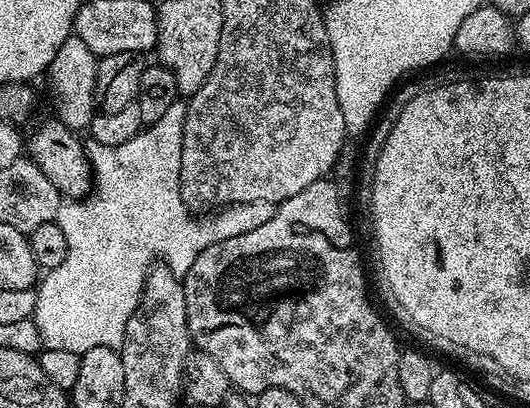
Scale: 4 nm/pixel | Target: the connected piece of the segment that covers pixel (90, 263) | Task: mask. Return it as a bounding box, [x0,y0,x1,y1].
[32,100,276,355]

